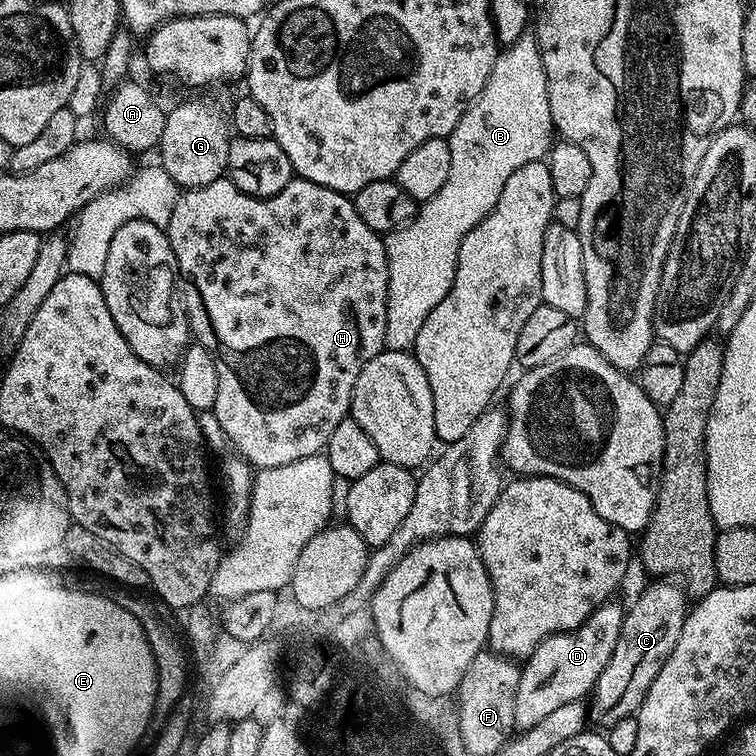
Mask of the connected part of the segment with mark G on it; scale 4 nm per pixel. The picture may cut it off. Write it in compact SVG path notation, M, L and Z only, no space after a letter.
M196 96L193 100L184 100L181 104L174 105L172 109L170 107L167 109L162 126L162 138L158 145L158 153L160 152L158 163L166 170L166 174L170 174L170 178L174 178L177 189L210 186L210 182L221 179L227 173L231 145L230 124L225 113L224 116L220 113L220 108L214 101L207 100L204 96Z

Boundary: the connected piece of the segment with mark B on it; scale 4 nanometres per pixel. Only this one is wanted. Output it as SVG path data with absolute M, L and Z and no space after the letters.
M531 31L525 32L512 44L507 45L497 55L494 70L490 70L490 78L478 94L478 98L462 114L458 126L451 136L447 137L450 146L450 178L446 178L446 186L434 194L434 198L423 201L417 207L416 217L405 228L387 233L384 249L388 255L388 301L386 302L386 338L384 347L389 352L406 352L406 332L418 332L410 326L422 326L426 322L424 308L434 310L446 294L450 294L450 286L454 282L458 250L462 246L462 238L494 210L494 202L498 202L498 194L502 194L502 186L506 186L506 178L514 174L522 166L535 160L544 160L548 149L554 143L554 129L550 118L550 98L546 86L546 70L542 66L542 54L538 50L538 42Z

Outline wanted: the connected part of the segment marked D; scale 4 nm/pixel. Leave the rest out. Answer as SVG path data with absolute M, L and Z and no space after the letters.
M616 603L601 604L586 618L584 624L546 638L523 661L514 708L517 729L538 726L538 722L549 717L554 710L566 706L566 702L584 700L595 688L602 670L606 670L610 662L610 654L614 654L614 646L618 646L626 608Z

